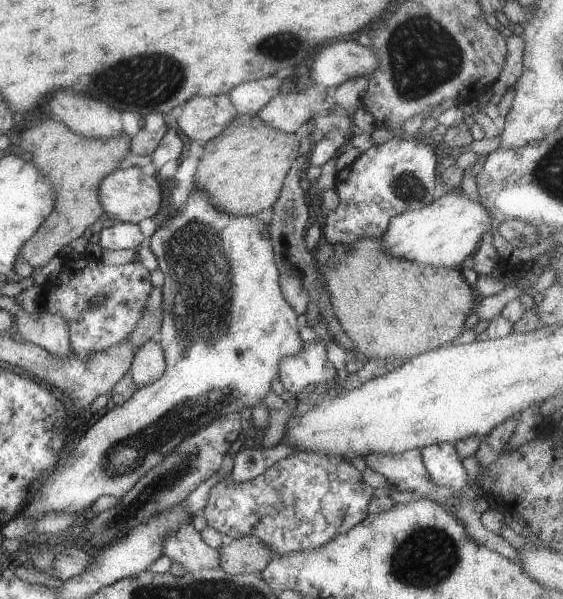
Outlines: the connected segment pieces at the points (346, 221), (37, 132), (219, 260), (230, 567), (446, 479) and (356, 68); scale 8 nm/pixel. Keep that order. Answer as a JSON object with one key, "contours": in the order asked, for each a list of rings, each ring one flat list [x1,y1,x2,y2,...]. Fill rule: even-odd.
{"contours":[[[396,135,384,144,372,145,362,153,347,169,340,169,335,176,333,186,339,196,337,209,326,216,324,238,331,246,344,245,352,247,364,236,378,239,384,234,392,217,406,211,417,211,432,204,439,191,436,189,436,152,428,144,424,144,414,137,410,140]],[[45,117,22,132,20,140,20,148,31,153,30,160,48,177,56,191,54,210,21,248,24,260,32,268,38,268,59,255,69,242,83,236,86,228,104,214,99,199,101,180,119,168,127,156,126,149,131,148,131,137,124,132,107,139,84,138,63,122]],[[194,186,186,199,186,205,183,209,172,215,168,220,166,219,157,228,146,243,154,253,154,256,156,256,159,268,165,276,164,286,161,287,163,291,163,318,157,340,164,352,166,370,164,370,162,377,156,380,154,384,138,388,130,400,126,400,122,406,115,406,111,410,108,409,108,412,101,416,100,420,96,420,94,426,88,428,88,431,80,438,77,447,73,451,74,453,66,458,67,461,60,463,53,472,41,478,41,482,31,494,30,500,26,502,26,506,24,506,24,510,20,512,20,515,25,518,40,520,49,512,62,511,66,514,80,514,80,512,84,513,84,510,88,510,104,495,121,498,126,492,130,492,134,488,134,484,144,474,148,474,148,470,158,466,186,436,194,434,196,430,200,430,204,426,208,426,212,420,217,420,224,414,231,412,239,413,242,408,257,406,257,403,268,394,274,378,278,378,278,364,282,362,282,358,298,354,302,350,302,344,305,344,298,334,300,317,296,315,292,306,286,303,282,290,280,290,279,272,274,261,276,254,272,247,270,233,268,233,269,225,256,217,256,215,236,216,220,210,214,203,211,203,211,198,207,195,206,191]],[[256,536,235,539,228,546,223,545,219,548,218,554,220,554,219,567,230,575,258,575,275,559,272,550]],[[442,443,420,449,432,487,446,486,462,491,470,482,454,443]],[[338,39,317,52,310,76,316,86,333,91,350,79,369,78,379,66,380,58,370,47]]]}

